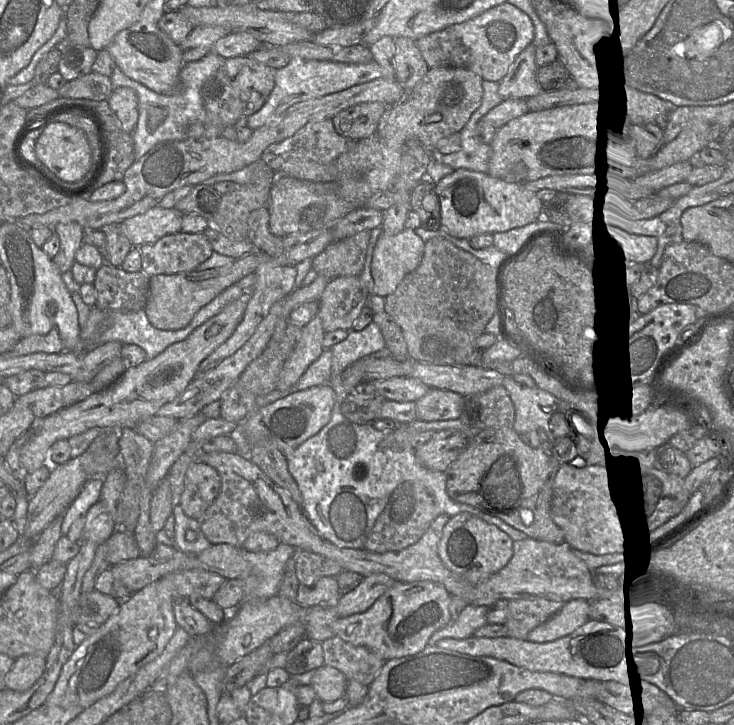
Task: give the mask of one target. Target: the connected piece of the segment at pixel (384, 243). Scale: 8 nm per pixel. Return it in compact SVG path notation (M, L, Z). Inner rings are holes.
M413 230L396 235L381 235L371 260L373 295L382 298L392 294L403 278L420 264L425 243Z

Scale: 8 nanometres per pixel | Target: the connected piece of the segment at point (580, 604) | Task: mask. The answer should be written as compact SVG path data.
M585 599L565 602L546 622L531 630L526 640L542 643L570 634L589 620L589 609L590 601Z

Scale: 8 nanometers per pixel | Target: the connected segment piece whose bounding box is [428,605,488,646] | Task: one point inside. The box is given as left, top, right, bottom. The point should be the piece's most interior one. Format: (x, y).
(472, 617)

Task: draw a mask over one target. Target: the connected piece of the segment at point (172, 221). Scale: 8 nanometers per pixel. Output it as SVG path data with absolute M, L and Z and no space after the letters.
M152 207L148 211L125 219L121 231L133 247L153 244L168 234L181 231L183 214L175 208Z

